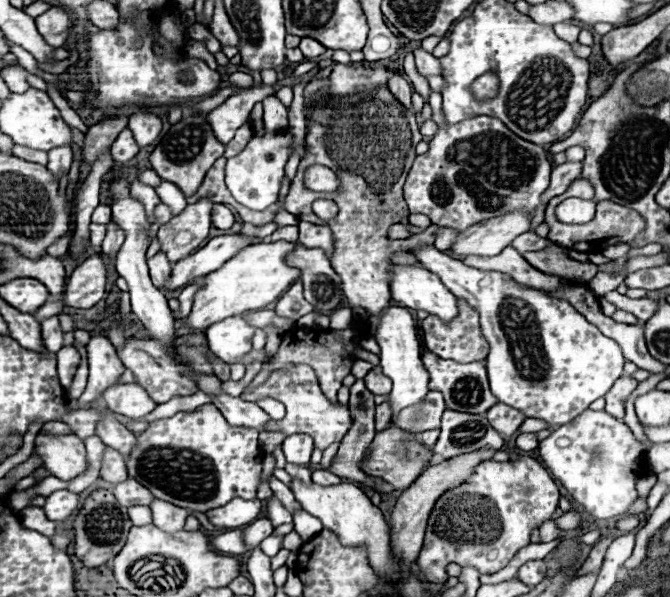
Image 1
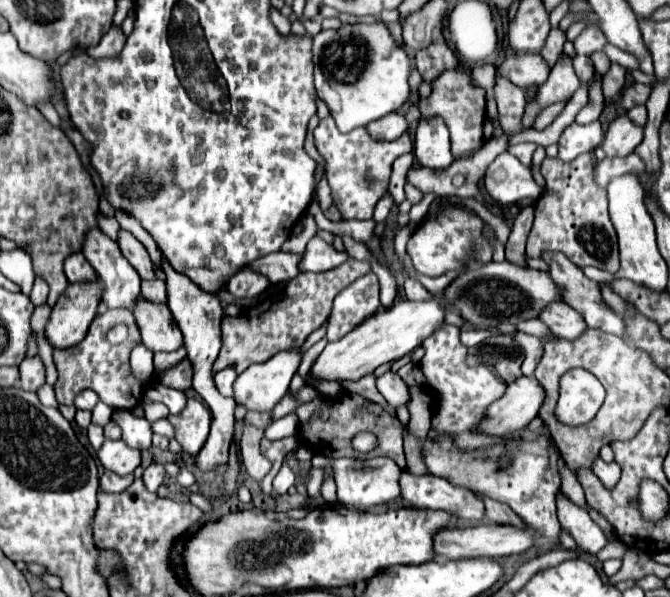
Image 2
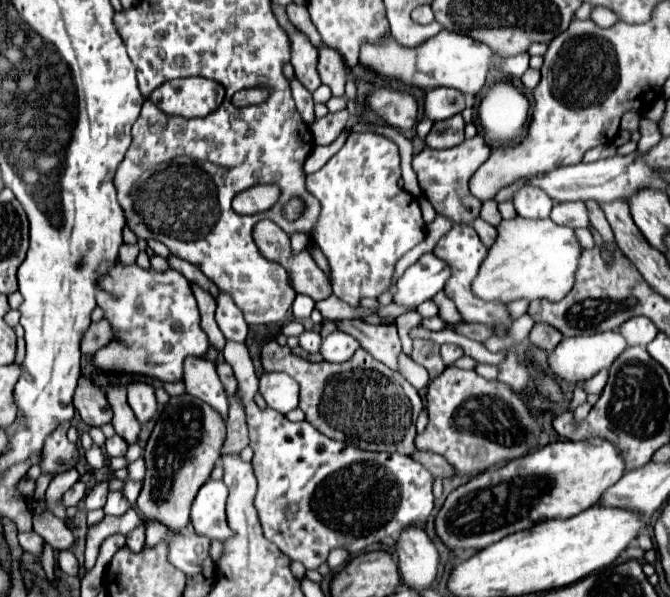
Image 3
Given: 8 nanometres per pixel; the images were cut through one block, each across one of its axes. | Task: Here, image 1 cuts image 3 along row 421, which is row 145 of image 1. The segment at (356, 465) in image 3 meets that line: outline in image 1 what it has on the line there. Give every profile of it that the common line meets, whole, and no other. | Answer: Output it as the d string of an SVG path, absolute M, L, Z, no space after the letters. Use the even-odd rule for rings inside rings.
M288 130L278 132L278 134L254 136L240 154L228 158L226 184L228 184L228 190L232 192L232 196L240 204L248 206L250 210L262 212L278 200L280 180L284 178L284 166L290 156L290 144L292 144L292 136Z

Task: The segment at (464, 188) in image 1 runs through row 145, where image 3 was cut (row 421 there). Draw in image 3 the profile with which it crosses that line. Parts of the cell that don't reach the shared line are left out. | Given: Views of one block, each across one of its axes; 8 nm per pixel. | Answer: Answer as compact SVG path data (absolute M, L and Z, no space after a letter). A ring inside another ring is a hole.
M448 366L428 384L426 402L430 422L426 430L416 436L416 448L438 452L458 472L480 472L526 456L538 448L542 426L534 416L530 416L530 410L520 396L498 380L484 380L474 370Z

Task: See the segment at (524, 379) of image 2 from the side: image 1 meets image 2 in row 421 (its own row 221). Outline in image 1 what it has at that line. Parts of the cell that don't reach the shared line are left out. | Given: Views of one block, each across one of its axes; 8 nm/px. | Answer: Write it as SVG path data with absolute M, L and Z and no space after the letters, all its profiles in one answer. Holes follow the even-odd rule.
M506 212L462 232L452 250L462 256L496 256L506 246L510 246L516 236L528 232L530 222L532 214L528 212Z

